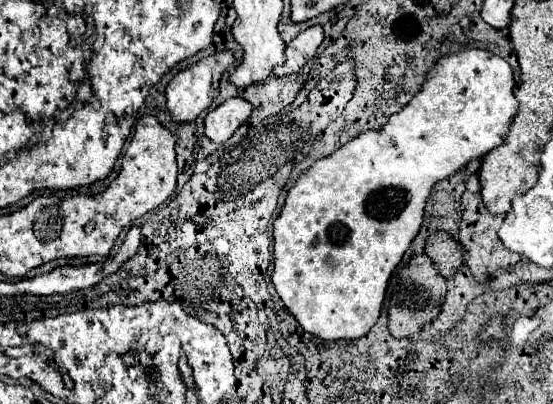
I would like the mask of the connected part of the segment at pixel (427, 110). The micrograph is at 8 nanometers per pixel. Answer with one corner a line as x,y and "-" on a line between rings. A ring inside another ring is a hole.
462,49
458,53
440,57
434,67
426,73
424,83
420,85
420,91
412,97
412,101
404,107
404,113
396,113
390,117
390,121
384,125
382,131
366,131
360,137
348,141
346,145
342,145
340,149
336,149
332,155
318,159
310,169
306,169
298,181
294,183
294,187
288,191
286,195
286,203
278,215
278,219
274,221
274,273
272,273
272,285
276,289
276,293
280,295
284,307
294,315
294,319
300,323
300,327
306,333
312,333
324,341
338,341
338,339
358,339
364,337
372,325
378,321
380,317
380,309
384,303
384,295
386,295
386,287
388,287
388,279
392,275
392,271
396,269
396,265
400,263
404,251
410,247
414,235
418,233
420,225
422,225
422,215
424,215
424,205
426,205
426,197
430,195
430,189
434,187
436,181
446,179
448,175
456,173
458,169
462,169
466,163
470,163
472,159
480,159
486,153
490,153
494,147
504,143
504,137
510,129
510,123
514,119
518,111
518,101
514,97
514,75
510,65
500,57
494,55
492,51
484,51
484,49
-
326,259
334,259
336,267
330,269

